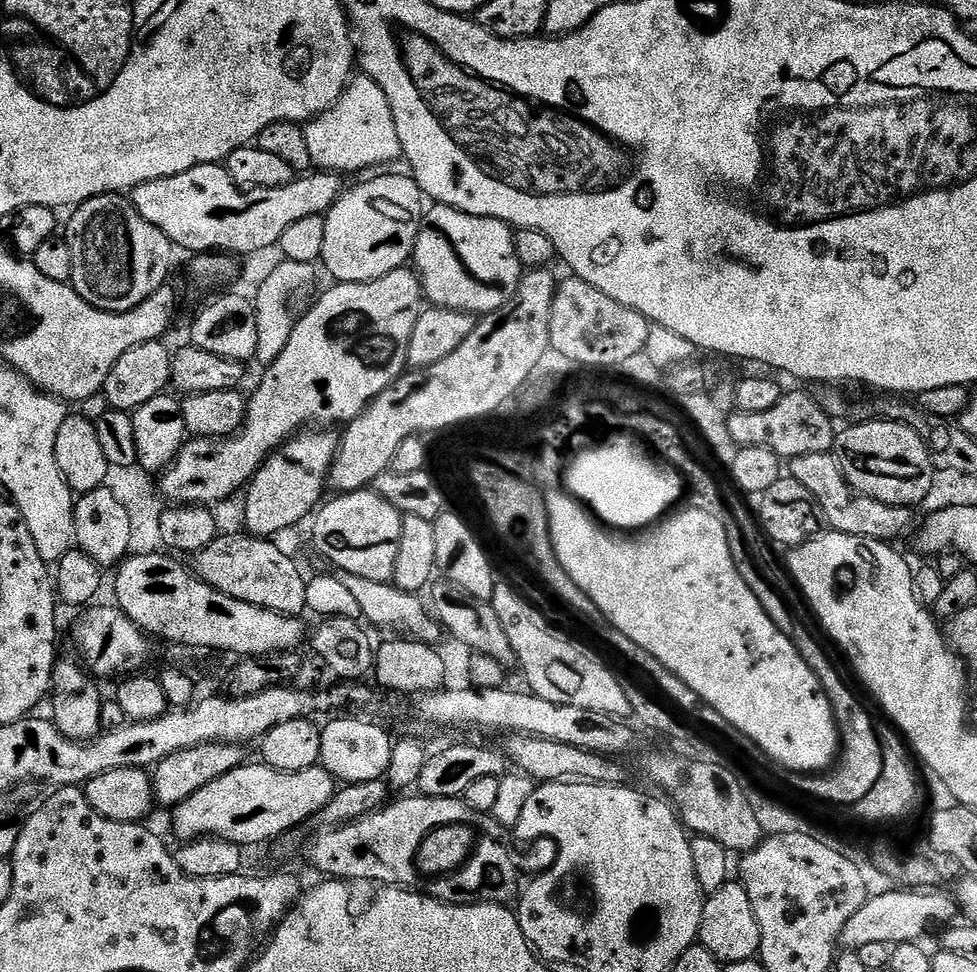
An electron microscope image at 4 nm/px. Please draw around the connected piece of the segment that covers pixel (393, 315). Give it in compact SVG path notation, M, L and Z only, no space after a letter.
M405 266L394 270L390 274L386 274L382 278L378 278L374 282L362 282L361 284L342 284L336 282L331 286L333 288L326 289L321 296L319 293L311 301L307 311L297 319L294 330L290 334L290 342L286 342L286 347L283 348L282 354L278 354L275 362L263 369L264 377L261 378L260 385L253 390L252 397L250 395L247 397L244 423L240 431L227 438L189 439L184 447L181 448L180 453L176 455L176 459L173 460L172 465L164 469L158 480L158 492L165 501L171 502L176 506L217 506L216 504L222 503L223 500L230 499L236 491L239 493L247 485L248 481L251 480L252 475L262 467L264 461L280 445L288 443L301 430L307 429L309 426L336 426L332 424L347 426L351 420L358 418L358 414L362 414L366 410L366 406L371 400L378 398L378 394L382 394L382 390L386 390L393 382L404 375L408 363L408 347L412 341L414 326L418 326L420 313L426 307L424 291L420 285L420 278L416 275L415 271L411 267Z

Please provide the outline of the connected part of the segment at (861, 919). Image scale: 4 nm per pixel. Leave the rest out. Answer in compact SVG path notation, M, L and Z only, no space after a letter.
M896 890L884 892L881 896L873 895L867 904L842 926L839 947L855 950L873 942L882 942L889 946L914 944L923 941L928 927L932 923L948 926L957 919L958 905L951 895L944 892L932 893L932 890Z

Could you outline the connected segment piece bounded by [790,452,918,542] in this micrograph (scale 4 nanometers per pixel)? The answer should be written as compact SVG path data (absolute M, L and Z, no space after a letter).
M832 452L822 454L804 454L790 461L790 474L814 498L818 498L818 506L824 511L825 525L833 532L854 534L867 540L897 542L903 536L911 537L917 527L918 520L912 517L912 508L895 508L889 504L880 504L874 498L861 496L848 485L848 479L840 465L840 460Z

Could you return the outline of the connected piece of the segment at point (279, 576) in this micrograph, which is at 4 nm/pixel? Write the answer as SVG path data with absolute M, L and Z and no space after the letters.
M220 534L206 550L195 553L194 560L195 575L202 582L230 598L238 598L238 602L250 602L250 606L262 606L283 616L300 616L305 611L306 576L271 539Z

